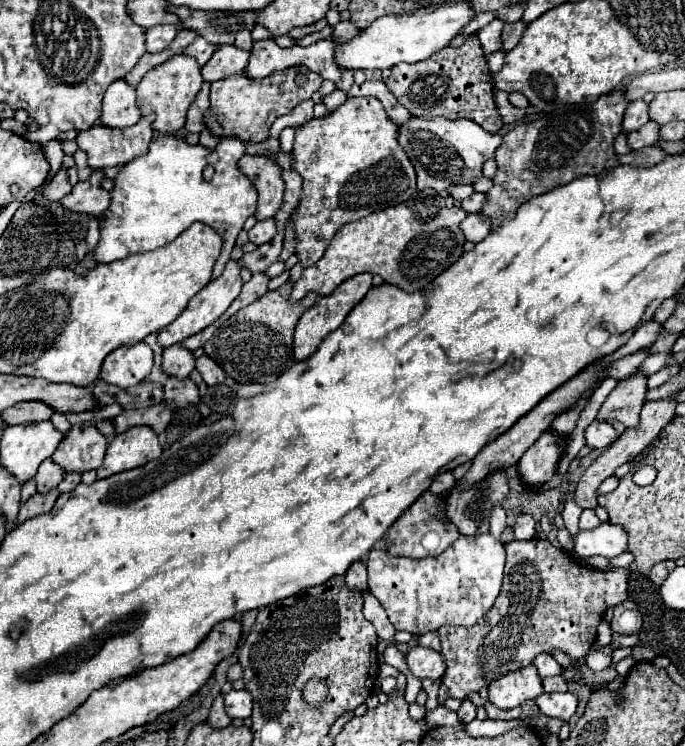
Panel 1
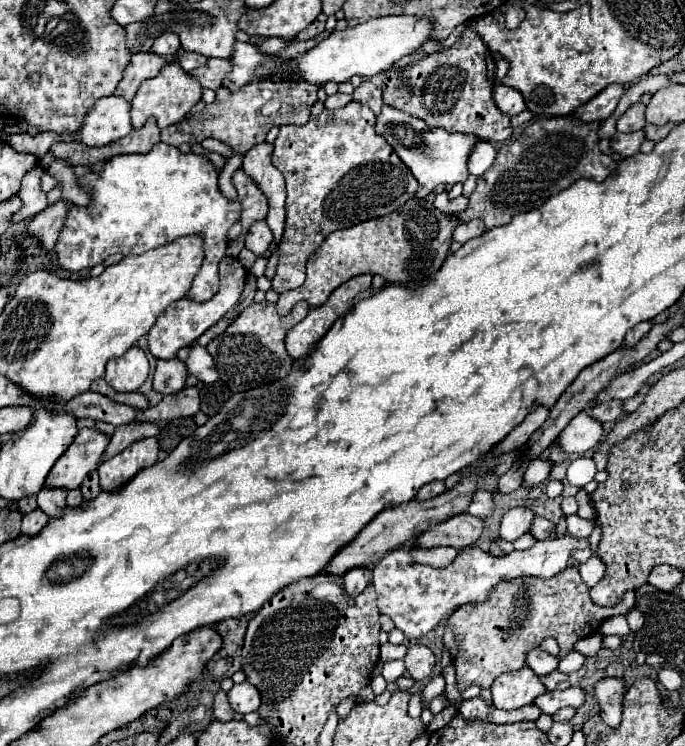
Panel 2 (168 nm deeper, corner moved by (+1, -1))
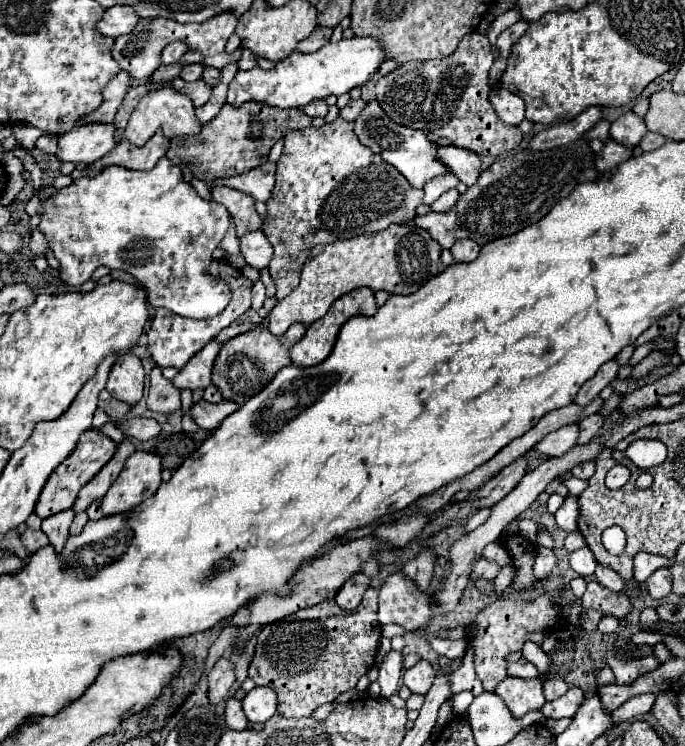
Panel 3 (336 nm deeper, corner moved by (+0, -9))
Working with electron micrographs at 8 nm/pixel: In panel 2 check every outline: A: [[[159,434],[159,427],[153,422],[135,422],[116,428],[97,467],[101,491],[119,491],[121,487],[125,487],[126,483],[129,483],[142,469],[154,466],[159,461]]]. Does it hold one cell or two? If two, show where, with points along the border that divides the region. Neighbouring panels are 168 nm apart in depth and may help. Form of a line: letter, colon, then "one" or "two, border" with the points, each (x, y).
A: two, border (157, 438), (150, 436), (138, 439), (120, 453), (101, 462)

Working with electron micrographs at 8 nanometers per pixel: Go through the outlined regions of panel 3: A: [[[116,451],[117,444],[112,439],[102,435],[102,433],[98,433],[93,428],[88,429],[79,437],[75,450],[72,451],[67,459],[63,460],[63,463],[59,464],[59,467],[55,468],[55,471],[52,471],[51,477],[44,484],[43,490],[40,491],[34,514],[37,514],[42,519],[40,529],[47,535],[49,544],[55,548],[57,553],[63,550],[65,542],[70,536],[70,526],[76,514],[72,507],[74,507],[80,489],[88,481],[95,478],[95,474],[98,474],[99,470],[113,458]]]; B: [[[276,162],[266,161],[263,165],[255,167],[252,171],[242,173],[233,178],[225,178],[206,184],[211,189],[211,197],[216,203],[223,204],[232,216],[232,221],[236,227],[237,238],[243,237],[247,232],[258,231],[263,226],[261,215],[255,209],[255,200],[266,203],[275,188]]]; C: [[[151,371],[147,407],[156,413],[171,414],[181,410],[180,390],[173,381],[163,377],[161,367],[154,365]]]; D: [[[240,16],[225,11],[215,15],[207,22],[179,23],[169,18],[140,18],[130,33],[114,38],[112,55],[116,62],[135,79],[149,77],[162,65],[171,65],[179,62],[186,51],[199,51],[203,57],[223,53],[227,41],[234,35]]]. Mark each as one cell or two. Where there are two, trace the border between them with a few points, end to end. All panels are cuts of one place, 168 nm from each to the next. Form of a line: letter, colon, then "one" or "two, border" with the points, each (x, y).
A: two, border (71, 508), (59, 510), (42, 520)
B: two, border (210, 188), (216, 184), (228, 185), (246, 192), (254, 200)
C: one
D: two, border (188, 50), (182, 41), (173, 41), (162, 50), (159, 56), (162, 63)

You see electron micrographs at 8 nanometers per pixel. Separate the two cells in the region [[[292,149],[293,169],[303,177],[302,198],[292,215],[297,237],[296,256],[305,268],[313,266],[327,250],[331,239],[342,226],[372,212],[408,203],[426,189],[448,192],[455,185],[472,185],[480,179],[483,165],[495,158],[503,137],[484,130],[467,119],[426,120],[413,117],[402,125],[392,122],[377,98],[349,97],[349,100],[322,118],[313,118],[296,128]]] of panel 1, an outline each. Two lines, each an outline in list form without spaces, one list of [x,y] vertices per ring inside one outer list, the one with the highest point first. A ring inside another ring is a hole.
[[[371,96],[367,97],[349,97],[349,100],[335,109],[333,112],[323,116],[322,118],[313,118],[298,126],[296,128],[295,143],[292,149],[293,155],[293,169],[296,170],[301,177],[303,177],[303,192],[302,198],[299,199],[299,205],[297,207],[296,213],[292,215],[293,223],[295,225],[295,232],[297,237],[297,247],[296,247],[296,256],[298,256],[298,262],[302,264],[305,268],[313,266],[315,262],[320,260],[327,250],[331,239],[335,237],[336,232],[338,232],[342,226],[347,225],[349,222],[359,220],[364,216],[368,216],[372,212],[378,212],[378,210],[383,210],[384,208],[389,208],[391,206],[396,206],[401,203],[408,203],[410,199],[414,198],[417,195],[416,189],[416,171],[407,157],[407,153],[404,152],[403,145],[399,144],[399,125],[392,122],[391,118],[387,114],[387,111],[384,110],[383,104],[380,104],[380,101],[377,98],[372,98]]]
[[[413,117],[405,124],[399,125],[399,144],[411,160],[416,171],[416,189],[422,192],[426,189],[436,190],[437,193],[448,192],[455,185],[472,185],[480,179],[483,165],[495,158],[495,151],[502,146],[503,137],[497,133],[484,130],[482,126],[467,119],[449,120],[437,118],[426,120]]]

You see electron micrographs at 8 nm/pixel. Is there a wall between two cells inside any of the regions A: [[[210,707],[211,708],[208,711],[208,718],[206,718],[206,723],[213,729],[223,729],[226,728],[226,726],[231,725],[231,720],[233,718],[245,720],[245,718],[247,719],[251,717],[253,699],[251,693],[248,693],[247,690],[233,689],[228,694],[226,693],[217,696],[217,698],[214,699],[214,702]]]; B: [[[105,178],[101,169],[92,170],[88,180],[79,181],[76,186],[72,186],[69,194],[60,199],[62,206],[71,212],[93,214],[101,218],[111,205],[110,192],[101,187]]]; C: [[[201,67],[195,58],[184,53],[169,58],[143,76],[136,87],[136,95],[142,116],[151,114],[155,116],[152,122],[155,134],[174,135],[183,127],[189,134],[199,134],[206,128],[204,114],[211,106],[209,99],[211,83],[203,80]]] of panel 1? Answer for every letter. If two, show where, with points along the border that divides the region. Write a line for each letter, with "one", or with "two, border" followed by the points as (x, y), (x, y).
A: two, border (221, 694), (224, 712), (231, 719)
B: one
C: two, border (204, 81), (200, 85), (201, 87), (196, 97), (186, 110), (184, 126)

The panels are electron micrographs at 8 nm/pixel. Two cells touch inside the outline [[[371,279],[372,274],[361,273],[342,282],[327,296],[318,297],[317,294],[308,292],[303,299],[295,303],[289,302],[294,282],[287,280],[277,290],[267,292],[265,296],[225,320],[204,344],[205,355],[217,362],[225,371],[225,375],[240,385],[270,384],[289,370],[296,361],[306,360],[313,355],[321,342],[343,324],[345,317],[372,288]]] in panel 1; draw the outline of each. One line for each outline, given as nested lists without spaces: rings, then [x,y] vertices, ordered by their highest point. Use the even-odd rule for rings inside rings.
[[[361,273],[342,282],[338,288],[327,296],[317,298],[315,304],[306,310],[297,323],[294,332],[293,353],[295,361],[306,360],[316,352],[319,345],[331,332],[335,331],[343,322],[351,310],[363,300],[367,291],[372,288],[372,274]]]
[[[287,280],[277,290],[271,290],[249,306],[241,308],[225,320],[204,344],[205,355],[217,362],[225,375],[238,384],[270,384],[296,363],[293,353],[295,327],[303,313],[315,304],[318,295],[308,292],[299,302],[291,303],[289,296],[293,286],[294,282]]]

